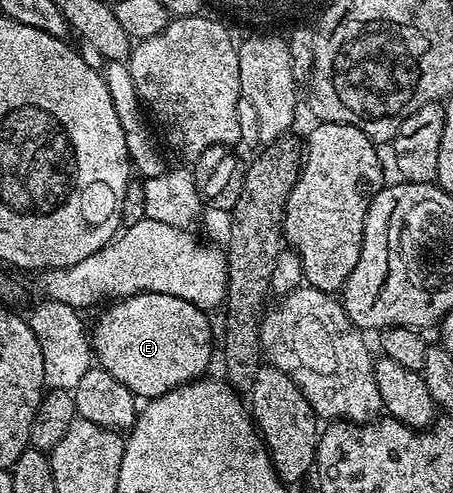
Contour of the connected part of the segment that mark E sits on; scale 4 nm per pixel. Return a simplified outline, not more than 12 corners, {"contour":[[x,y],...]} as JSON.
{"contour":[[177,295],[116,300],[98,368],[139,399],[211,365],[208,314]]}

